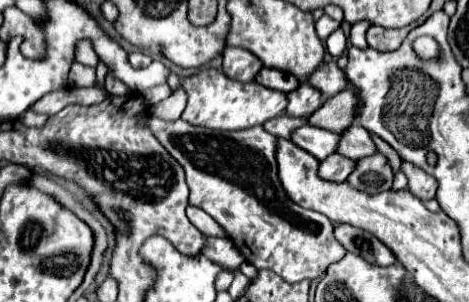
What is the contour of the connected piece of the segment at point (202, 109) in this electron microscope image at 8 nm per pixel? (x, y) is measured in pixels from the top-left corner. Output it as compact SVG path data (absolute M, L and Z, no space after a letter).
M201 69L191 77L183 79L183 89L187 93L187 107L181 115L183 121L191 125L201 125L209 129L219 131L235 131L235 129L247 129L255 125L263 125L267 119L279 115L287 107L287 97L281 91L267 89L255 81L241 83L235 79L229 79L219 69Z

